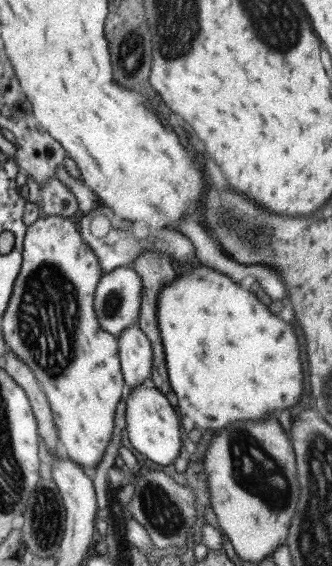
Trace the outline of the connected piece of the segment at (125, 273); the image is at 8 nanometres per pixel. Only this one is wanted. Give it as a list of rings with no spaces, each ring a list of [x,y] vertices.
[[[128,266],[104,272],[99,280],[93,307],[99,325],[117,337],[139,319],[142,280]]]

